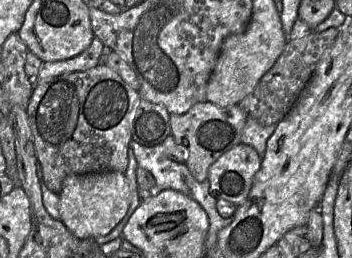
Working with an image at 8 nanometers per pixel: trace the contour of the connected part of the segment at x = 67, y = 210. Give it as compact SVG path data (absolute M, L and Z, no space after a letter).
M107 171L67 176L58 194L60 220L78 239L106 236L125 217L131 191L124 173Z

